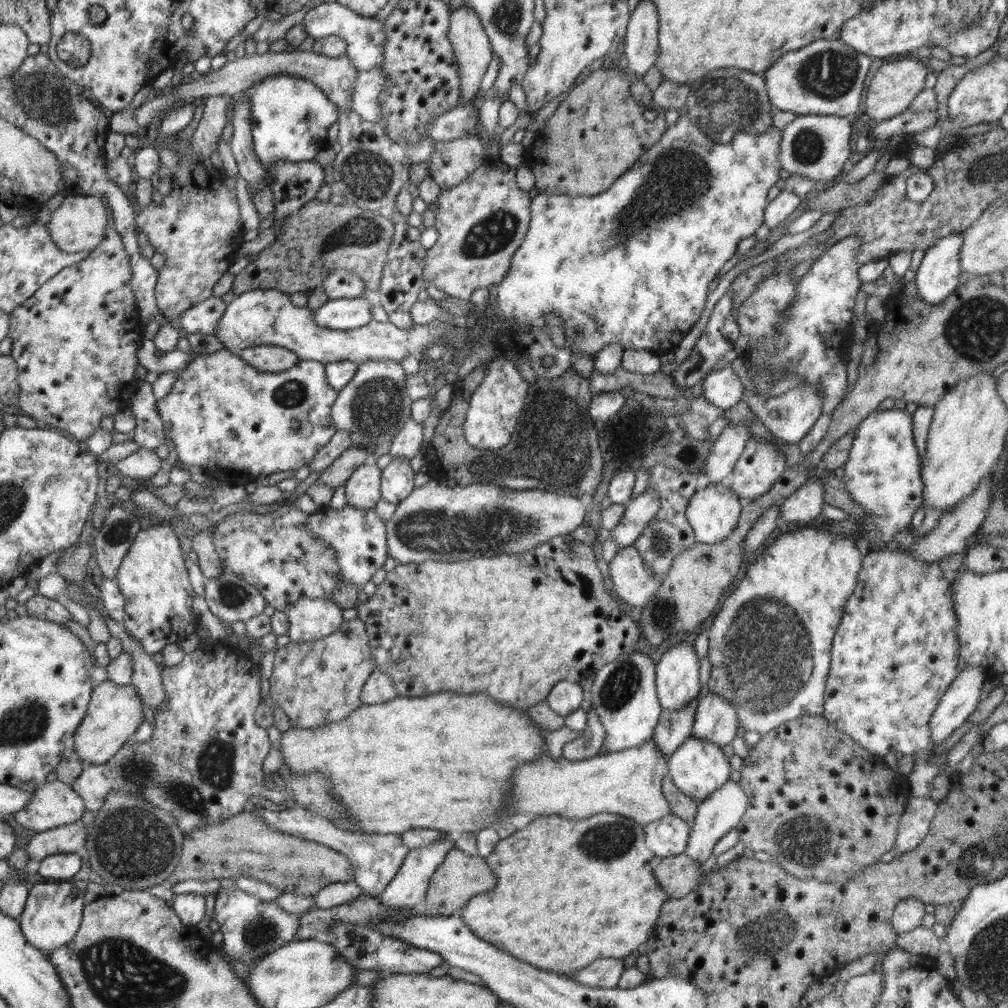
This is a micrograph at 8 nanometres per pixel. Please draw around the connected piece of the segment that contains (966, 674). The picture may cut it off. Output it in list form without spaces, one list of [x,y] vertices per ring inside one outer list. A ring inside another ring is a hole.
[[[976,665],[967,666],[957,673],[932,713],[929,722],[932,746],[948,744],[952,732],[958,730],[976,710],[984,681],[986,676]]]

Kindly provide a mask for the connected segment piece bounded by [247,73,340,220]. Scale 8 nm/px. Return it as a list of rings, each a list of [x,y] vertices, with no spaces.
[[[272,74],[262,78],[260,82],[256,82],[254,86],[248,89],[251,103],[251,127],[254,152],[259,159],[260,164],[265,169],[265,184],[255,188],[250,192],[252,202],[257,210],[260,220],[266,218],[268,214],[275,214],[275,206],[271,193],[271,174],[269,170],[274,168],[278,162],[304,162],[312,161],[321,150],[331,148],[328,143],[328,128],[338,120],[339,108],[320,91],[318,86],[315,86],[310,80],[296,76],[294,74]]]

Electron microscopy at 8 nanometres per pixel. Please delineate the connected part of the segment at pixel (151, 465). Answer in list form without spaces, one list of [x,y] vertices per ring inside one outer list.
[[[138,449],[130,456],[120,459],[113,467],[117,474],[134,480],[145,480],[160,470],[161,458],[152,449]]]

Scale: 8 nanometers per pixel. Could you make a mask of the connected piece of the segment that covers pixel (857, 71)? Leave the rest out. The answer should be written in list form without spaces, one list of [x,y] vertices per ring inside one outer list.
[[[820,39],[804,48],[780,56],[776,64],[765,70],[763,78],[768,97],[775,109],[793,112],[796,115],[832,115],[851,119],[858,112],[868,70],[876,64],[872,58],[860,54],[840,40]]]

